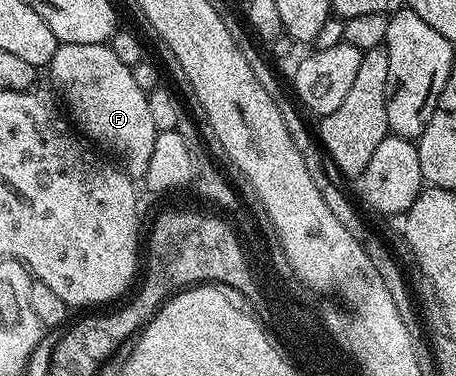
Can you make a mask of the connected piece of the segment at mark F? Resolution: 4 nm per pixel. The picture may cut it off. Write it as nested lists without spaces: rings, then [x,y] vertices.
[[[60,43],[50,64],[51,71],[52,79],[56,82],[55,90],[62,96],[63,106],[71,122],[93,144],[101,143],[105,152],[113,151],[117,155],[115,158],[129,175],[142,177],[146,173],[146,167],[150,165],[150,155],[154,153],[154,141],[158,132],[150,117],[147,94],[138,89],[132,68],[122,65],[122,61],[114,57],[111,46],[102,43]]]

